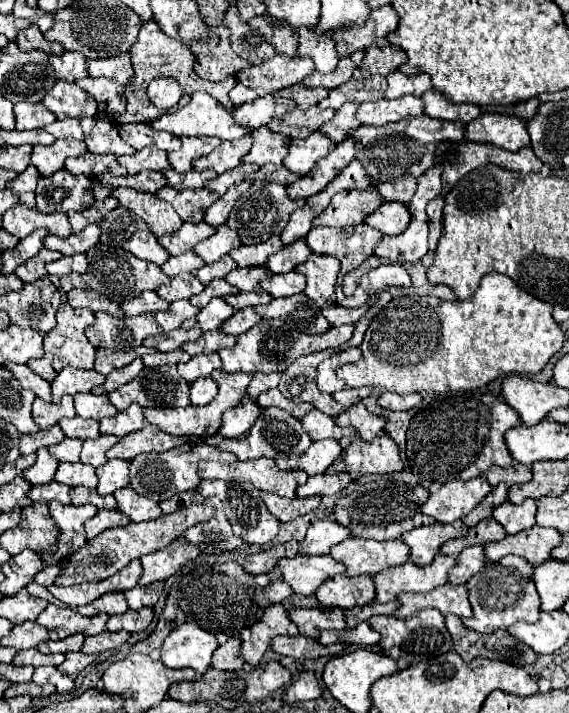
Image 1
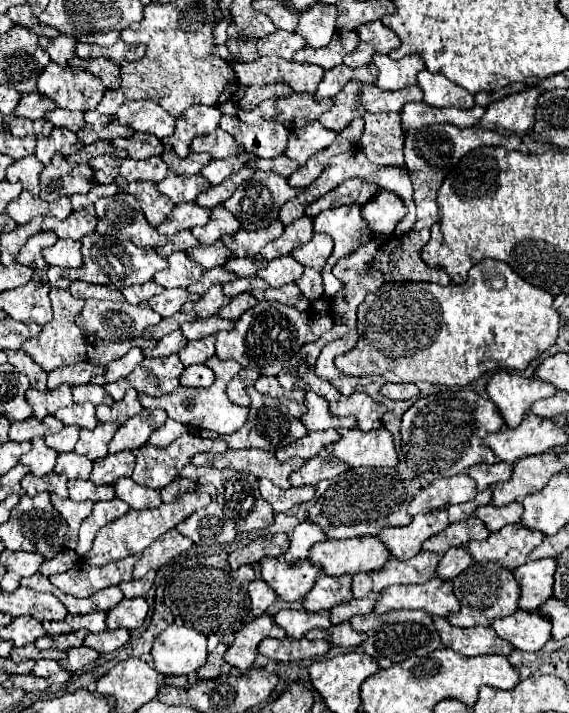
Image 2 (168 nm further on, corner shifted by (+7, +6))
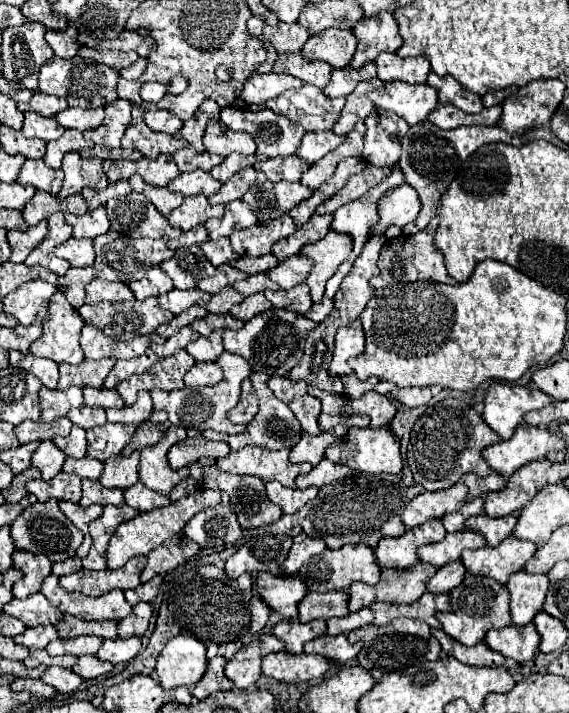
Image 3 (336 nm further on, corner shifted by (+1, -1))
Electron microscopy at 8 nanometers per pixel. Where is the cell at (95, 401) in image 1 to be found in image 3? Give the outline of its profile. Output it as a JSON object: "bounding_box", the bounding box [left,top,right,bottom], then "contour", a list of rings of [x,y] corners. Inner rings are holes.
{"bounding_box":[84,388,124,408],"contour":[[[84,388],[84,400],[88,406],[102,406],[102,408],[124,406],[124,400],[118,396],[118,392],[108,388]]]}

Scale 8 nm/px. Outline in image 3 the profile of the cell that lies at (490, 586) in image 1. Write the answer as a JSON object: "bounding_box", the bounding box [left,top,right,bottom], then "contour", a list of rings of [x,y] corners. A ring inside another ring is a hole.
{"bounding_box":[438,576,510,646],"contour":[[[466,576],[460,586],[448,592],[452,612],[440,612],[438,620],[442,624],[442,630],[458,640],[464,646],[474,646],[478,644],[484,634],[492,628],[504,628],[510,624],[510,594],[508,588],[498,584],[492,578],[482,578],[482,576]]]}

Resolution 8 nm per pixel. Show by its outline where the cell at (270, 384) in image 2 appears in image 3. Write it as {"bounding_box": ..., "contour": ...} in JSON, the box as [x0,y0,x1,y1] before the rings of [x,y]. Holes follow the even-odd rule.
{"bounding_box":[268,376,320,434],"contour":[[[272,376],[268,380],[268,386],[274,392],[274,396],[278,396],[284,404],[292,408],[306,434],[320,432],[318,426],[320,402],[306,392],[306,382],[290,382],[288,376]]]}

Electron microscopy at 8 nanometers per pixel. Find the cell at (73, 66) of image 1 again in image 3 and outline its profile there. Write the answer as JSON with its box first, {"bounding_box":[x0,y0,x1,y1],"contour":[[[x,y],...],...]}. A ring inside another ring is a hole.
{"bounding_box":[46,24,80,58],"contour":[[[68,24],[66,30],[62,32],[46,32],[46,42],[50,44],[50,48],[56,52],[56,56],[60,58],[72,58],[78,54],[80,50],[80,42],[76,40],[76,28],[72,24]]]}

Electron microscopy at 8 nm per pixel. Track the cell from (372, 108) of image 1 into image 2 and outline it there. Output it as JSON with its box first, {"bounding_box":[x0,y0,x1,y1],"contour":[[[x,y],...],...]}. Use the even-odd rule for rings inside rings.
{"bounding_box":[360,85,422,113],"contour":[[[364,85],[360,89],[360,103],[368,113],[398,113],[410,101],[422,101],[422,91],[416,85],[400,91],[380,91],[376,85]]]}

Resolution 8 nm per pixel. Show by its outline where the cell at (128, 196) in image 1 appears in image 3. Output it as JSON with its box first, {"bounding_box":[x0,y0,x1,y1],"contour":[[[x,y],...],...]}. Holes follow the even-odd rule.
{"bounding_box":[142,184,184,216],"contour":[[[146,184],[142,194],[158,208],[158,212],[162,216],[168,216],[184,200],[184,196],[178,196],[178,192],[170,192],[168,188],[158,188],[158,186],[152,186],[152,184]]]}

